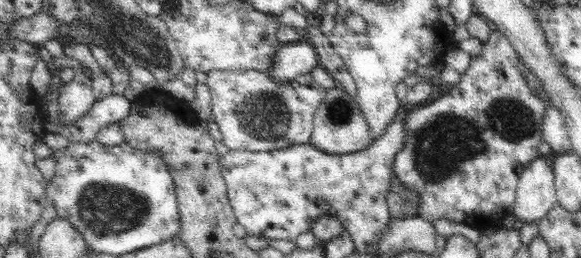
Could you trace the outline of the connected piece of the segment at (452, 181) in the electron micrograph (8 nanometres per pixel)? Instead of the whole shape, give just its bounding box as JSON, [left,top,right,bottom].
[392,28,548,232]

